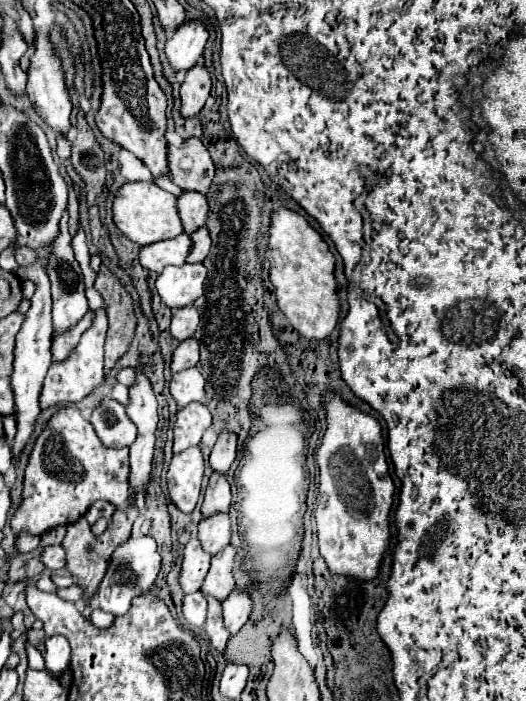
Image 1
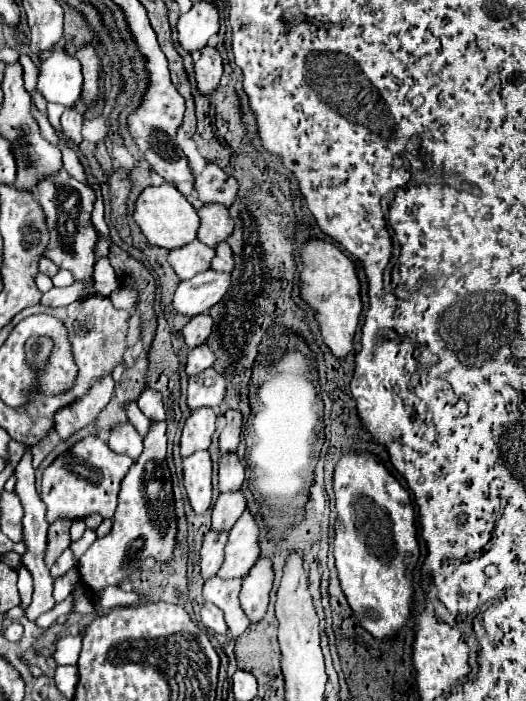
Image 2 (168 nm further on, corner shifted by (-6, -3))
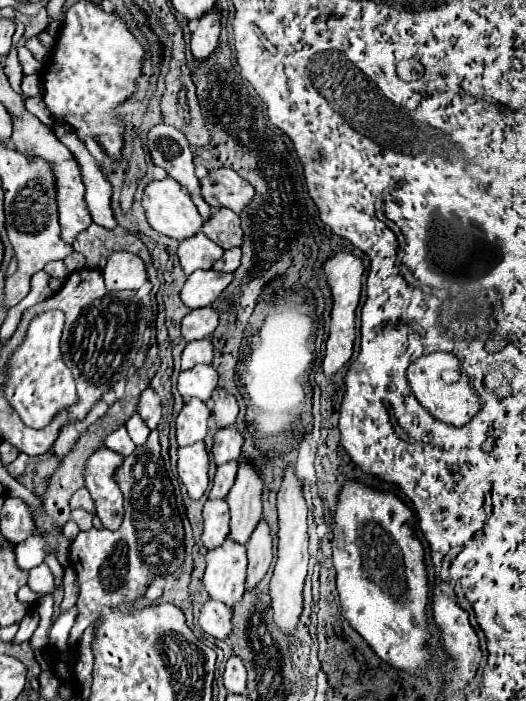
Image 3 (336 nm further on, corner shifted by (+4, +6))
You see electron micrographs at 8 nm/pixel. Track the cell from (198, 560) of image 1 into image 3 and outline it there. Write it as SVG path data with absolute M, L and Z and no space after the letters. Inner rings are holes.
M225 498L221 500L207 500L203 508L203 520L205 520L205 530L203 530L203 544L207 550L221 546L223 538L229 534L229 506Z

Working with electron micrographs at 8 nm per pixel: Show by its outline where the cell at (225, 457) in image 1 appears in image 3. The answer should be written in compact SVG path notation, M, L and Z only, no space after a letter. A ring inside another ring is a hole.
M217 388L217 390L213 392L213 402L215 402L213 418L215 418L217 426L219 426L219 428L225 428L225 426L235 424L235 418L237 418L237 412L239 412L239 406L237 406L235 396L229 394L229 392L223 390L223 388Z

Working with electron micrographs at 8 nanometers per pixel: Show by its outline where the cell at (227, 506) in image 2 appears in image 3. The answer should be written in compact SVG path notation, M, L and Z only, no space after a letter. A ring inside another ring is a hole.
M235 460L221 464L217 468L209 498L225 498L227 492L231 490L231 486L233 486L233 482L235 482L235 476L237 476L237 462Z

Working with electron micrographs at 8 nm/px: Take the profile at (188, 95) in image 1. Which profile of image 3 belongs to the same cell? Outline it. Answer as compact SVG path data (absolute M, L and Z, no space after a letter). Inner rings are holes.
M213 8L199 18L199 26L191 36L191 52L197 60L209 58L209 54L217 48L221 34L221 10Z

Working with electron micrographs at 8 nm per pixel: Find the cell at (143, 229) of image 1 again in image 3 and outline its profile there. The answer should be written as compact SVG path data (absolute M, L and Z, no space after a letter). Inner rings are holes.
M173 178L151 182L143 194L143 208L147 222L157 232L175 240L185 240L203 226L203 218L191 196Z

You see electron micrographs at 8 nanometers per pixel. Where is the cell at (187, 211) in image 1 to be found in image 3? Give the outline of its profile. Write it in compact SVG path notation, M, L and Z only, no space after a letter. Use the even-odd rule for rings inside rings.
M229 208L213 210L211 218L203 224L201 232L205 232L215 244L219 244L225 250L241 248L241 242L243 242L241 218Z

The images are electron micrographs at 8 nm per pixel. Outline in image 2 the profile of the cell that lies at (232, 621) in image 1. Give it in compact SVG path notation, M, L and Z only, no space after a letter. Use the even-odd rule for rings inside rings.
M259 557L257 563L247 573L247 577L243 579L243 587L239 593L239 603L251 623L257 623L263 619L269 603L271 583L273 583L271 561Z

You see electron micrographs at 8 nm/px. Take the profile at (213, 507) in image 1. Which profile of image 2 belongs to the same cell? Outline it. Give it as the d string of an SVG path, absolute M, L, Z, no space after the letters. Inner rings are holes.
M235 453L221 455L221 461L219 461L219 491L227 493L227 491L241 489L241 483L245 479L243 471L245 469L243 469L243 465L237 459Z

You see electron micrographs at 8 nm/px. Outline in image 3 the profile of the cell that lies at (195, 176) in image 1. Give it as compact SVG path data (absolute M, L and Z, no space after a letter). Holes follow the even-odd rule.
M219 168L201 180L201 192L209 206L229 208L237 214L253 200L255 188L231 168Z

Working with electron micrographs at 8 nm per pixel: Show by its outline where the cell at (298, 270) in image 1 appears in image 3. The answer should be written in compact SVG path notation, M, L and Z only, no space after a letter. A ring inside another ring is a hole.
M335 254L325 262L325 272L327 272L327 282L333 292L333 310L331 310L331 332L327 340L327 350L323 358L323 374L327 378L335 376L353 356L353 340L355 340L355 310L359 306L361 298L361 282L365 274L365 266L359 258L353 254Z

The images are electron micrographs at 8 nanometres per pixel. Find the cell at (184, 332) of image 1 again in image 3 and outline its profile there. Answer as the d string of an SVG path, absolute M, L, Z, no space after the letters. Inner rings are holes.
M213 308L191 310L181 322L181 334L187 342L209 338L217 328L217 312Z

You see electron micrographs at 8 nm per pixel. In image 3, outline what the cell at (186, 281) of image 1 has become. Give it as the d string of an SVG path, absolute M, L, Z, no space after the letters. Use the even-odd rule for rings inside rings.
M197 270L187 278L181 290L181 300L187 308L211 306L219 298L219 294L229 286L231 280L233 274L215 270Z

